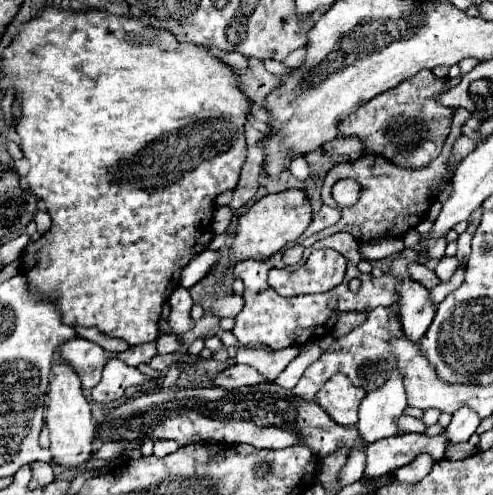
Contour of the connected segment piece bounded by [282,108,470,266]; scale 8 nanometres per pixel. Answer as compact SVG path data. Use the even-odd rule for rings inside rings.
M456 108L454 112L454 122L452 122L452 132L442 148L442 154L430 162L430 166L422 168L422 170L408 170L408 168L398 168L392 162L380 158L380 156L362 156L354 162L346 162L346 164L336 164L322 186L322 202L326 206L336 206L330 190L332 186L342 180L342 178L354 178L362 184L362 192L360 192L360 200L358 204L354 204L352 208L342 210L342 218L340 222L336 222L334 226L318 232L290 248L284 250L284 264L286 266L296 266L302 260L302 252L304 248L312 246L314 242L338 234L338 232L350 232L358 242L366 244L366 242L374 242L374 240L382 240L382 238L404 238L404 234L410 228L416 228L422 220L426 220L426 214L430 212L430 206L434 200L428 200L428 188L432 188L432 184L436 184L436 180L440 180L440 176L444 176L444 164L448 164L448 152L452 150L452 140L456 140L456 136L462 134L462 126L464 122L470 118L470 112L464 108Z

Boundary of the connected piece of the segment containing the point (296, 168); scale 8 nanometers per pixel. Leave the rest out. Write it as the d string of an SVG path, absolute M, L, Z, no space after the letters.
M296 156L292 162L290 162L290 172L296 176L296 178L308 178L310 174L310 168L306 164L306 160L302 156Z

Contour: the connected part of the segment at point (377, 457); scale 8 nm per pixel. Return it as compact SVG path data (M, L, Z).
M445 433L436 436L398 434L392 438L378 440L376 444L366 446L368 462L364 474L370 478L390 474L396 468L410 464L418 454L422 453L430 454L435 461L438 461L444 458L447 444L448 436Z

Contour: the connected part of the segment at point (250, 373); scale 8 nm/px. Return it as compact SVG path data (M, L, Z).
M232 364L214 378L214 386L226 388L226 390L234 390L250 384L262 384L262 382L270 382L270 380L264 378L260 372L256 372L256 368L244 366L244 364Z

